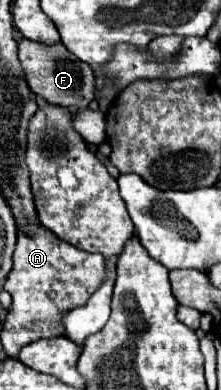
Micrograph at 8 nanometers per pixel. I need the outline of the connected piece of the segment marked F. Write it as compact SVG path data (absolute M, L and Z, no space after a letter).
M19 39L19 59L27 73L27 83L31 91L39 97L43 97L49 103L57 103L61 107L71 109L87 109L89 103L95 99L95 75L93 69L79 61L63 43L57 45L43 45L29 39Z

